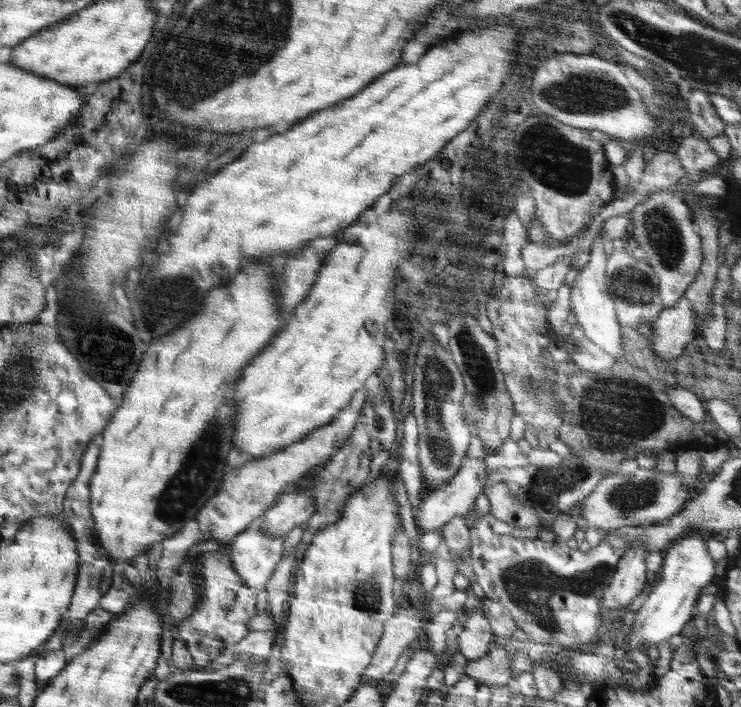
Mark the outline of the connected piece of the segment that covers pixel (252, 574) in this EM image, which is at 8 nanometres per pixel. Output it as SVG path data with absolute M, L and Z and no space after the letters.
M257 527L236 535L230 546L231 568L252 592L264 592L266 582L282 560L286 535L272 538Z

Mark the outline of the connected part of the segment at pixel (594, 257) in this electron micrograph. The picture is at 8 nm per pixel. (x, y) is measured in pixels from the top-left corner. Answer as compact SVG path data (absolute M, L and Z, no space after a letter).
M597 236L591 244L591 259L580 269L574 284L571 287L570 313L574 314L577 324L584 329L584 334L599 346L604 352L612 354L614 358L622 358L622 329L618 324L614 301L611 299L610 292L605 286L605 268L607 265L606 253L604 250L604 240Z

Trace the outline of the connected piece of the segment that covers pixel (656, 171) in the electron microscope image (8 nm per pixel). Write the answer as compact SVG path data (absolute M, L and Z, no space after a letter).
M661 152L645 163L640 182L644 190L652 193L670 188L684 177L684 167L676 154Z

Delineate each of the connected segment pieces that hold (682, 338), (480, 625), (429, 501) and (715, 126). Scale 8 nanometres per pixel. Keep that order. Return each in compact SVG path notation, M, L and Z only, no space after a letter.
M682 298L673 307L662 309L653 320L648 344L656 358L671 362L696 337L696 314L692 304Z
M480 603L464 616L463 621L464 630L458 642L459 651L468 660L482 658L488 653L494 637L484 611L480 609Z
M471 458L466 460L466 464L462 466L460 474L454 474L449 484L439 490L429 490L424 492L423 500L419 503L417 510L418 515L415 518L416 529L418 533L424 534L432 530L441 529L454 518L468 515L475 507L476 500L479 495L483 495L486 491L486 480L488 480L488 471L486 471L486 463L484 459Z
M693 90L686 96L690 120L704 139L724 134L725 124L712 107L710 94L704 90Z

